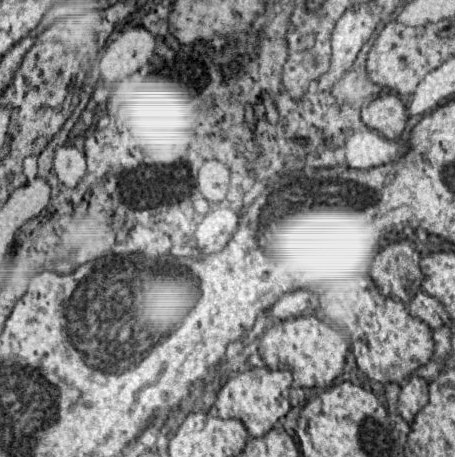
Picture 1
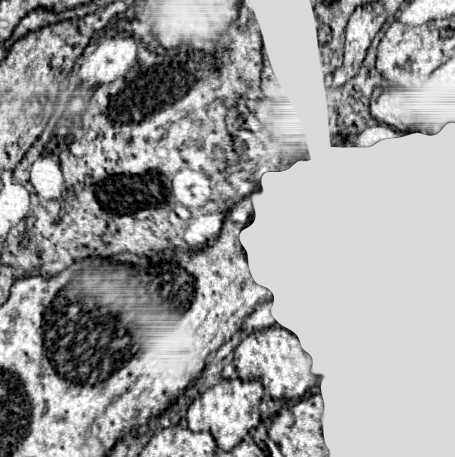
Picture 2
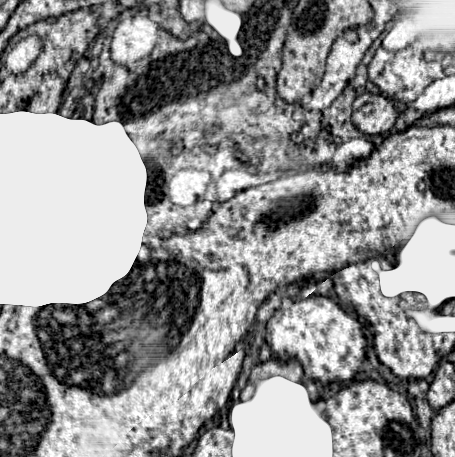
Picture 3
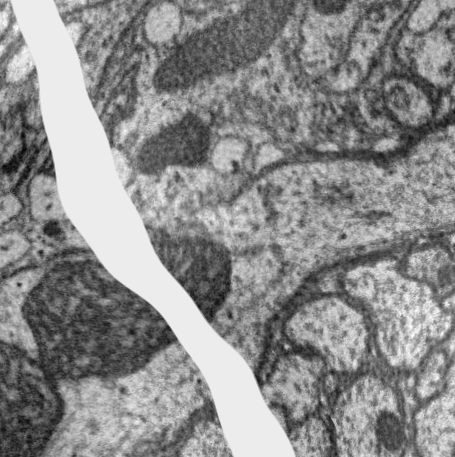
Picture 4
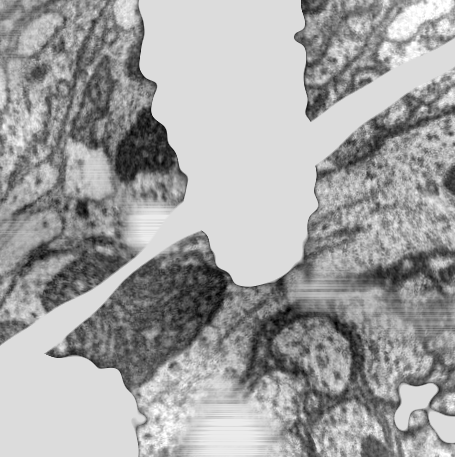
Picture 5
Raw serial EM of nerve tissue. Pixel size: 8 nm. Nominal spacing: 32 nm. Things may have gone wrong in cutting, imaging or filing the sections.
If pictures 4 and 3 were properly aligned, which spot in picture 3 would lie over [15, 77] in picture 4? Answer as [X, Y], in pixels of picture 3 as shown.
[16, 70]

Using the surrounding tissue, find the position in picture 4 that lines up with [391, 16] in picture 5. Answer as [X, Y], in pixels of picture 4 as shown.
[411, 8]

